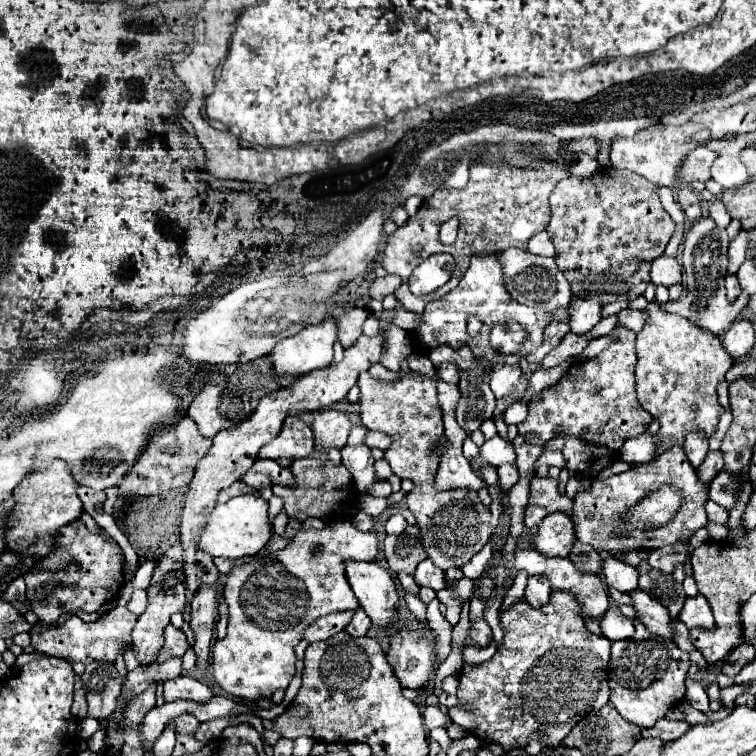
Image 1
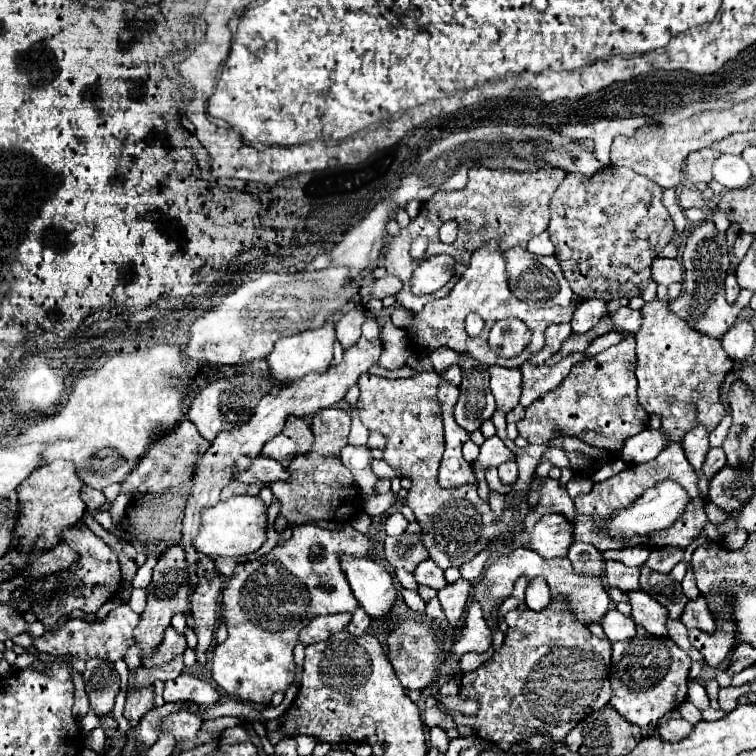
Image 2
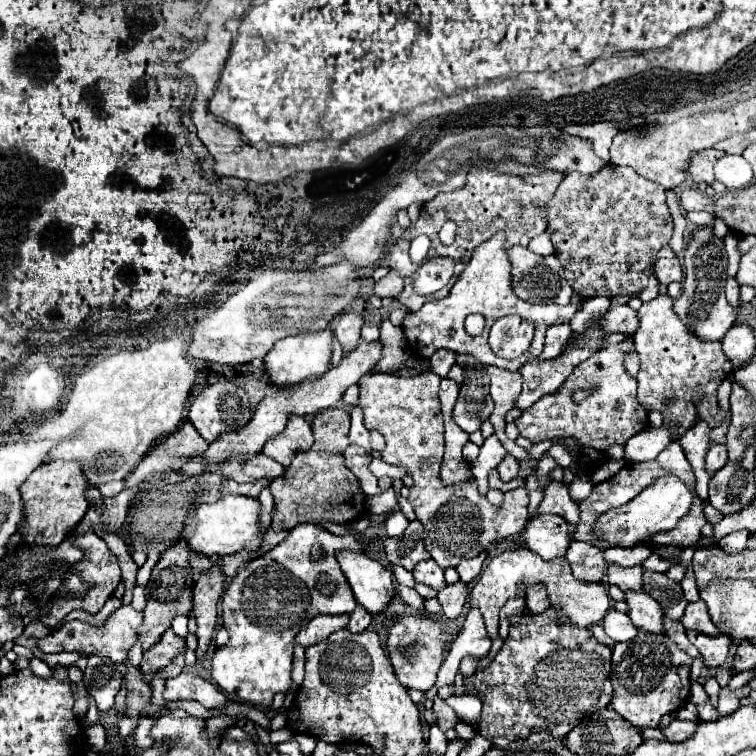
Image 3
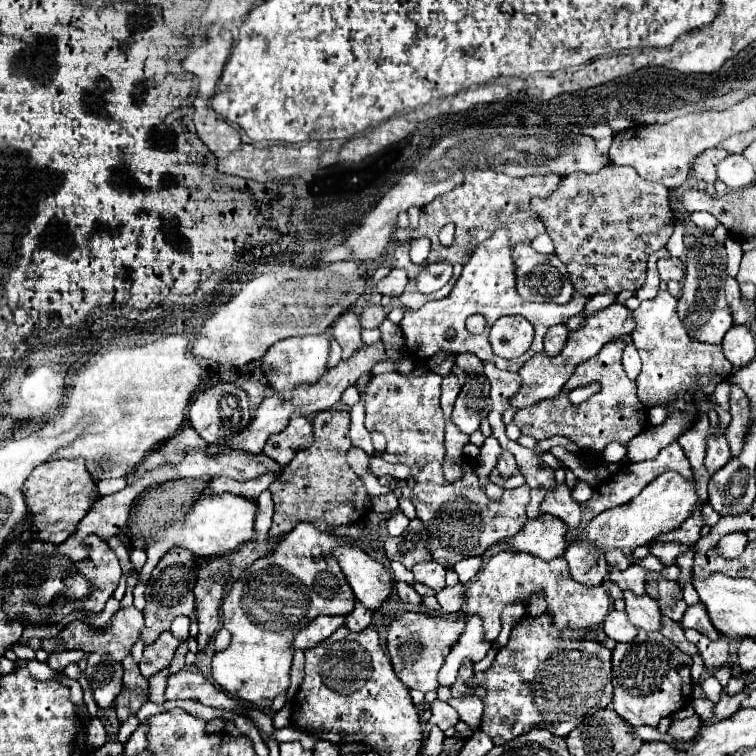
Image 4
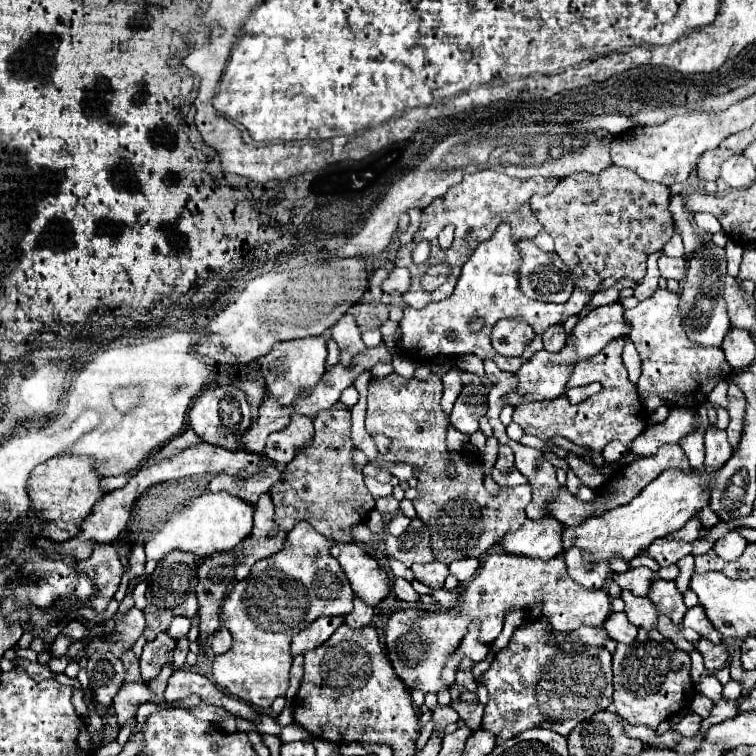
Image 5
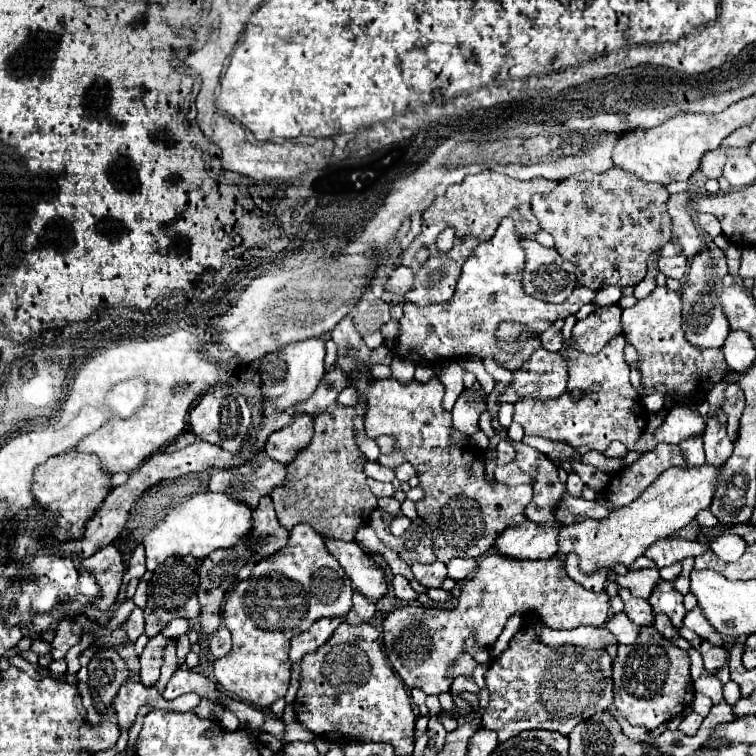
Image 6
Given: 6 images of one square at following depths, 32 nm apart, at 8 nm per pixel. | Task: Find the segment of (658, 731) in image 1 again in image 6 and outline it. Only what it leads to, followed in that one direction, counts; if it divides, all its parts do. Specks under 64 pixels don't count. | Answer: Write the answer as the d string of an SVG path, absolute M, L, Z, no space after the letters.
M690 712L688 716L684 716L684 718L682 718L682 722L680 722L678 730L680 730L680 732L684 732L686 736L694 736L694 734L698 732L698 728L700 728L702 720L704 720L704 716L700 716L700 714L696 714L696 712Z

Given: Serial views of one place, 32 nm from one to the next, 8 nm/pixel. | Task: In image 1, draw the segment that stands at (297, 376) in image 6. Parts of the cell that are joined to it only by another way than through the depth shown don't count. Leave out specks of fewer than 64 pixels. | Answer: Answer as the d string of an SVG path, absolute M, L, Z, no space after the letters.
M330 318L300 330L296 336L280 340L272 350L274 372L278 376L304 376L312 370L330 366L336 334L338 324Z

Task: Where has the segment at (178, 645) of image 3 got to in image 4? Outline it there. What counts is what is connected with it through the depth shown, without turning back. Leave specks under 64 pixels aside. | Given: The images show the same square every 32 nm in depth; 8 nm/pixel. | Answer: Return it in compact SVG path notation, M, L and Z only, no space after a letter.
M162 632L154 644L146 646L144 654L142 654L142 662L138 664L142 670L142 676L150 678L150 676L158 674L162 668L166 668L172 662L174 652L178 650L180 642L182 640L172 636L172 632Z

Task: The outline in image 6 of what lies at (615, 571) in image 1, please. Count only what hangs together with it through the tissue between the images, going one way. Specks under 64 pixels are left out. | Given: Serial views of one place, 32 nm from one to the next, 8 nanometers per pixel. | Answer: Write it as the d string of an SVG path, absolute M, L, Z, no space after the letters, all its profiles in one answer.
M652 568L628 570L628 574L624 574L624 576L614 576L614 582L620 588L628 588L632 592L632 596L648 598L650 592L654 590L656 582L660 582L660 574L658 574L658 570L652 570Z

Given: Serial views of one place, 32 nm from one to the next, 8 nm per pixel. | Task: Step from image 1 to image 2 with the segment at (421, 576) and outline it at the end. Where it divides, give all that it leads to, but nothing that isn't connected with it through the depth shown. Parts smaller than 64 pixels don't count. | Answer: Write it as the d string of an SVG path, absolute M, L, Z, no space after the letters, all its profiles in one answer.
M424 560L418 564L418 568L414 570L414 578L418 584L430 586L434 590L442 590L448 582L444 578L444 572L432 562L432 560Z

